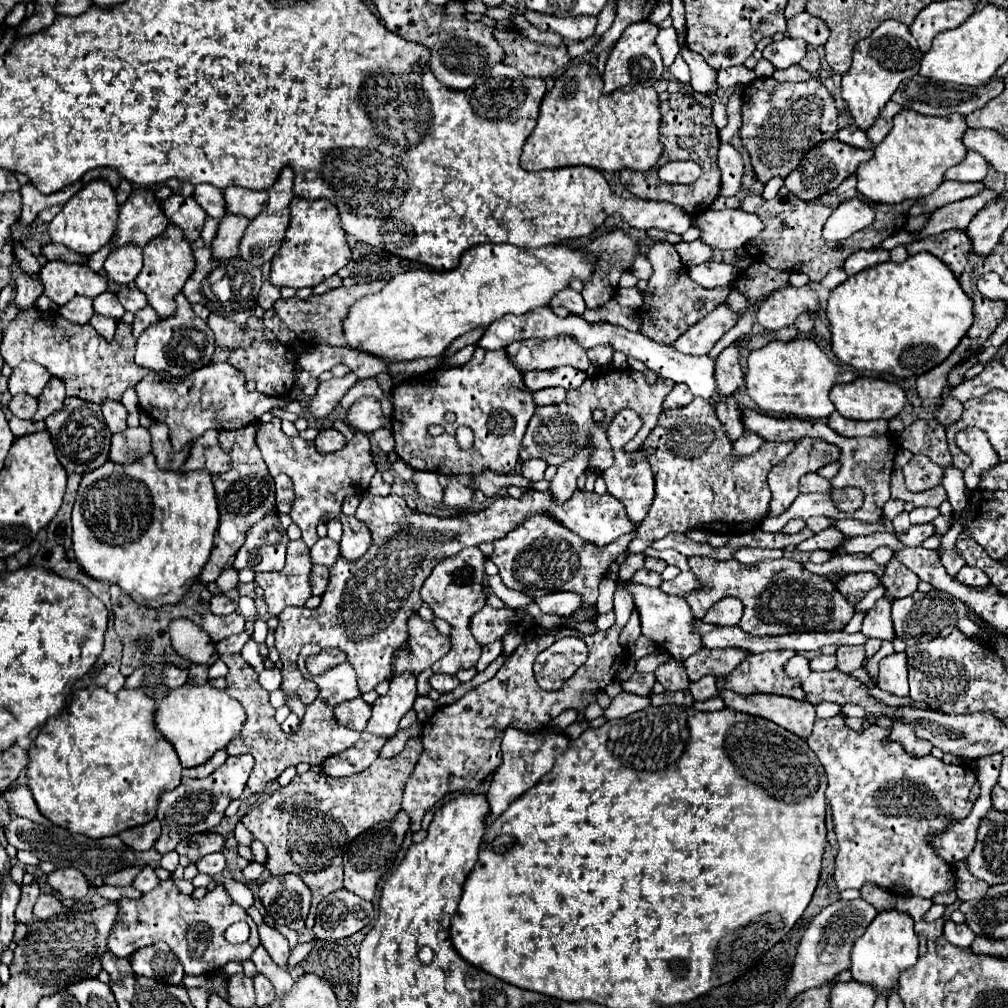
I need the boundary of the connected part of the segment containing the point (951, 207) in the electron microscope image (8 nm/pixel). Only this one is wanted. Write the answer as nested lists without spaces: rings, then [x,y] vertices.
[[[985,186],[981,192],[977,192],[977,196],[971,196],[969,200],[959,200],[959,202],[947,204],[945,208],[939,208],[937,212],[933,212],[929,224],[921,230],[921,238],[939,234],[945,230],[965,230],[973,220],[973,216],[981,208],[985,208],[985,204],[991,204],[999,196],[1001,194],[997,190]]]

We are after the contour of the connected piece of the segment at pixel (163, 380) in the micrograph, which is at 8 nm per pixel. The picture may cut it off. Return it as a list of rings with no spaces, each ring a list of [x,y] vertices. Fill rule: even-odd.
[[[211,363],[205,368],[191,372],[189,376],[175,380],[169,374],[147,374],[137,384],[137,396],[141,410],[155,422],[169,426],[169,438],[173,450],[179,452],[207,430],[233,430],[245,424],[257,422],[265,412],[273,408],[285,408],[287,398],[265,396],[263,392],[245,390],[245,378],[237,368],[227,363]]]

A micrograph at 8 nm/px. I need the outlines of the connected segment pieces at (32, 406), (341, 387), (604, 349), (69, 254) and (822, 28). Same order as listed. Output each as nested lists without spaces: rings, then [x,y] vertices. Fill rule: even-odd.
[[[17,394],[11,398],[9,402],[9,410],[23,420],[31,420],[35,410],[37,410],[37,398],[29,396],[29,394]]]
[[[349,372],[341,378],[331,378],[327,382],[321,382],[317,388],[317,394],[309,402],[309,410],[315,418],[325,418],[329,412],[333,412],[341,398],[347,394],[347,390],[357,382],[357,374]]]
[[[595,346],[591,350],[587,350],[589,362],[597,364],[597,366],[607,366],[613,360],[613,350],[609,346]]]
[[[49,242],[49,244],[45,244],[43,248],[43,256],[47,258],[47,260],[65,260],[65,262],[87,262],[87,258],[85,256],[81,256],[81,254],[77,254],[77,252],[73,252],[73,250],[69,250],[69,248],[65,248],[63,244],[55,244],[55,242]]]
[[[801,12],[787,20],[787,32],[791,38],[803,38],[809,46],[823,46],[829,38],[829,26],[809,12]]]

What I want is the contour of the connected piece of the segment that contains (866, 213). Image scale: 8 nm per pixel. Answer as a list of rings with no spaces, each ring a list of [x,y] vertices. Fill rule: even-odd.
[[[859,198],[845,200],[827,219],[822,236],[827,242],[847,239],[855,232],[867,228],[875,219],[875,211]]]

